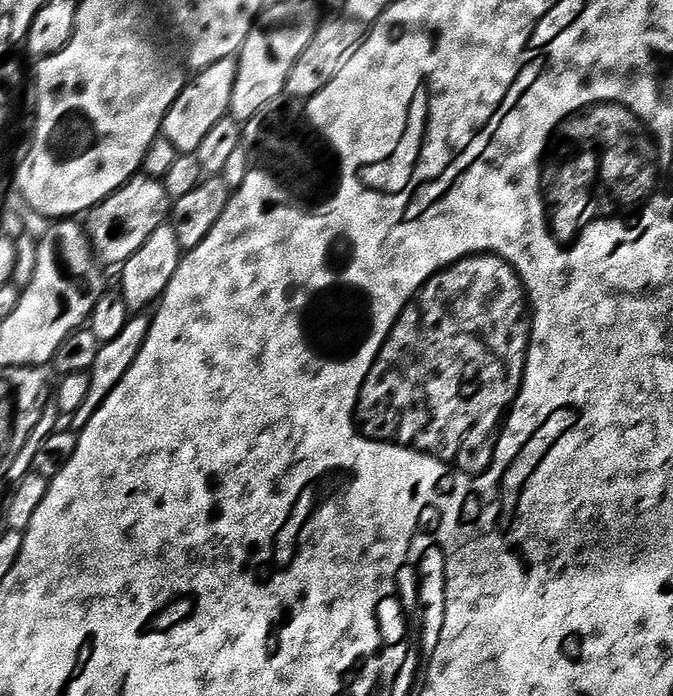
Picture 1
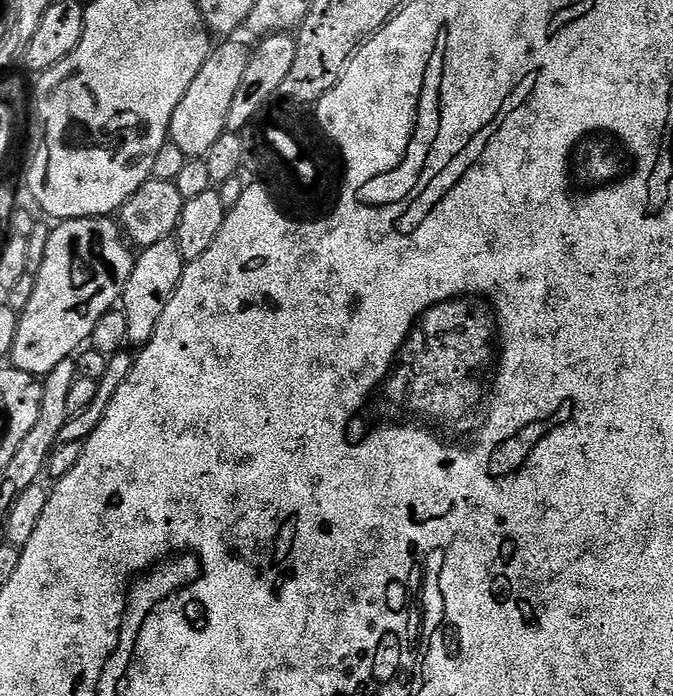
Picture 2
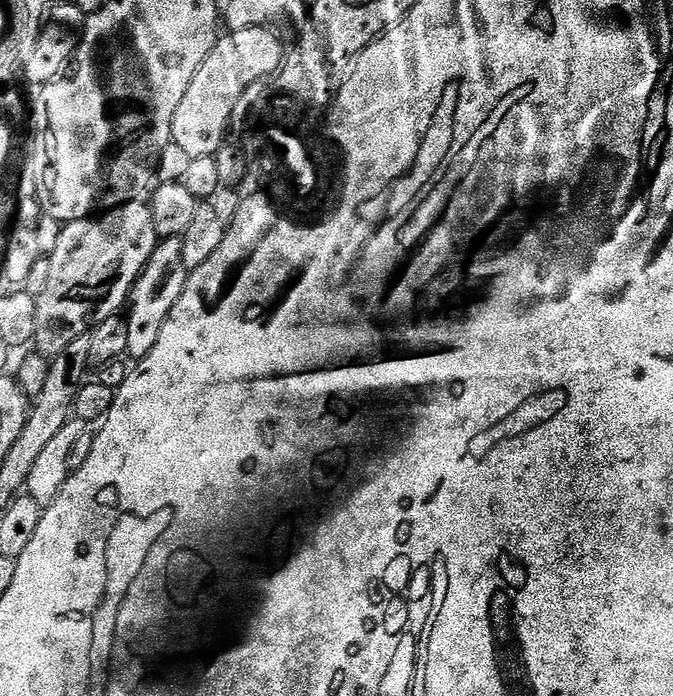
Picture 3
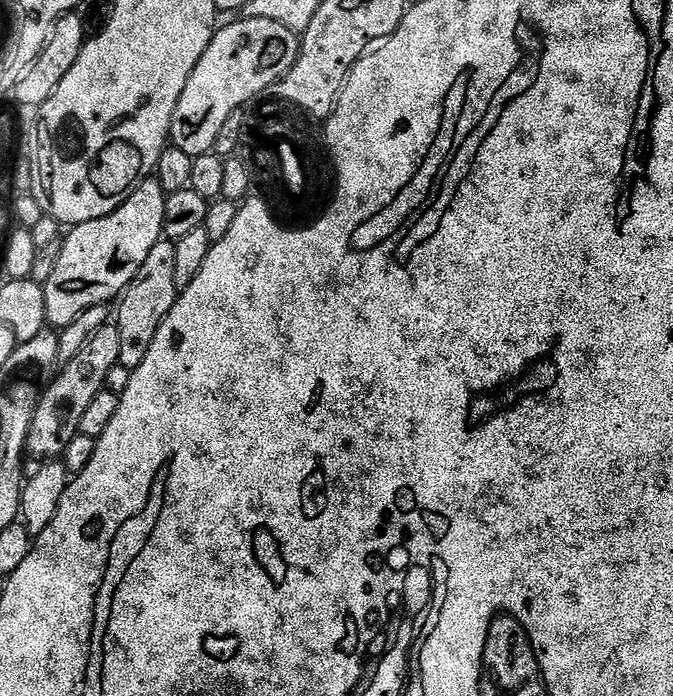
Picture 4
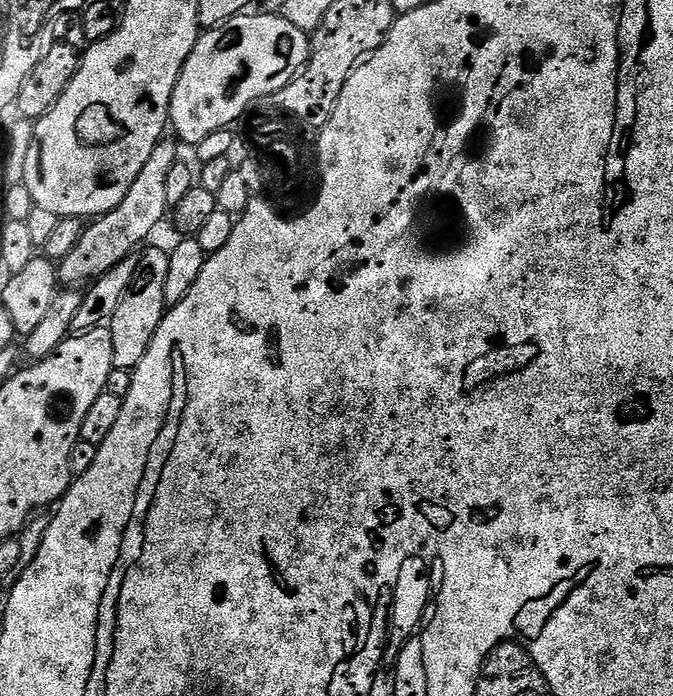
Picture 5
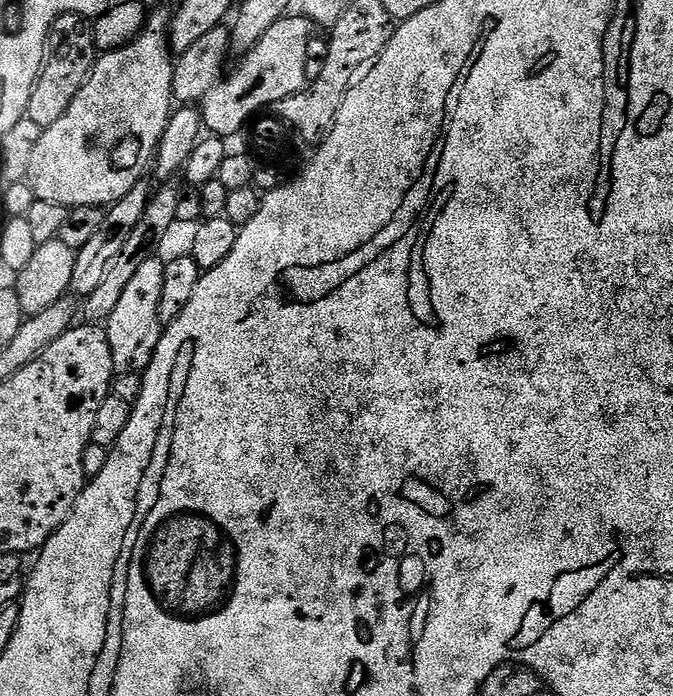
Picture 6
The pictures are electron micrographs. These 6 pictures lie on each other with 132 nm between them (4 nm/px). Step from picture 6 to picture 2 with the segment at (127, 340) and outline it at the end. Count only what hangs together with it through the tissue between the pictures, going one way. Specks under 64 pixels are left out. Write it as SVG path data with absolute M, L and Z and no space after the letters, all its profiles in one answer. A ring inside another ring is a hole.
M172 238L154 242L154 246L143 249L135 257L132 273L126 282L122 297L122 310L126 314L129 345L143 346L150 342L170 298L174 298L176 288L180 285L185 263L175 239Z

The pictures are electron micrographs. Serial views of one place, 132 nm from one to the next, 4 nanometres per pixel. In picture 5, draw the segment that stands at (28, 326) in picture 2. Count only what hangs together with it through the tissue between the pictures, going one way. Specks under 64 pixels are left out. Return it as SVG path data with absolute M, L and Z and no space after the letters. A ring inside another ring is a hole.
M171 139L161 140L154 154L150 154L150 162L142 166L142 174L138 174L138 182L130 186L130 194L122 198L122 202L114 211L95 217L85 227L84 236L78 246L74 246L74 250L70 250L70 254L66 254L66 258L59 261L61 285L87 286L99 280L101 276L114 270L114 266L118 266L126 257L133 255L140 243L148 242L154 226L169 215L166 182L170 179L170 170L174 170L174 162L178 159L177 141Z

